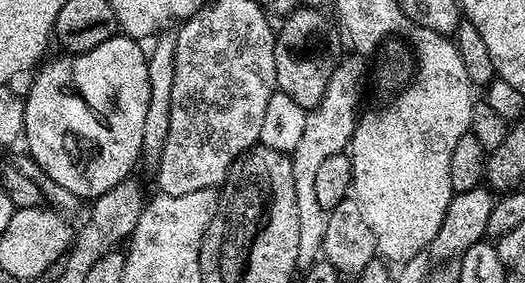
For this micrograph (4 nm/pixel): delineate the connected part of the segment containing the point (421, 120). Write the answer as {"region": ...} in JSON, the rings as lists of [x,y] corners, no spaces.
{"region":[[[415,26],[410,30],[415,52],[413,50],[413,75],[409,83],[388,108],[363,112],[358,117],[349,145],[353,199],[361,206],[361,214],[365,214],[365,222],[369,222],[369,230],[373,230],[377,238],[376,253],[395,266],[408,264],[417,258],[417,254],[433,242],[437,230],[441,230],[445,210],[453,195],[449,162],[457,142],[471,131],[471,115],[477,102],[477,96],[471,93],[473,85],[469,74],[465,74],[454,39],[428,28]]]}

